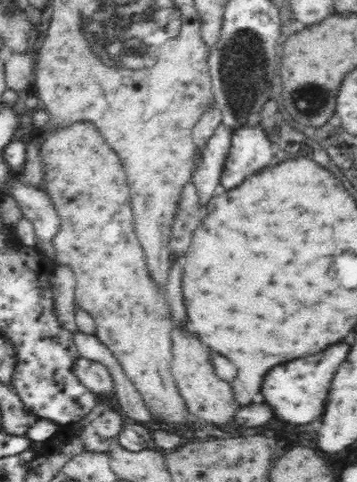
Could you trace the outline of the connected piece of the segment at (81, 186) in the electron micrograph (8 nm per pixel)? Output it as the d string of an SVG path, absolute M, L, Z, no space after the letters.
M88 121L58 128L43 138L38 138L38 141L40 141L37 146L44 180L48 182L45 191L52 197L52 203L60 218L60 225L52 237L52 246L54 246L52 259L58 264L70 267L74 272L77 283L74 289L74 301L77 309L87 311L94 318L96 323L94 334L118 359L126 377L130 378L136 391L142 396L154 420L160 419L172 425L174 429L180 427L186 429L192 417L172 377L173 339L170 335L172 333L170 307L166 305L164 293L154 285L154 281L146 271L146 257L144 257L145 253L140 251L142 246L135 235L129 186L120 158L108 147L100 130Z

